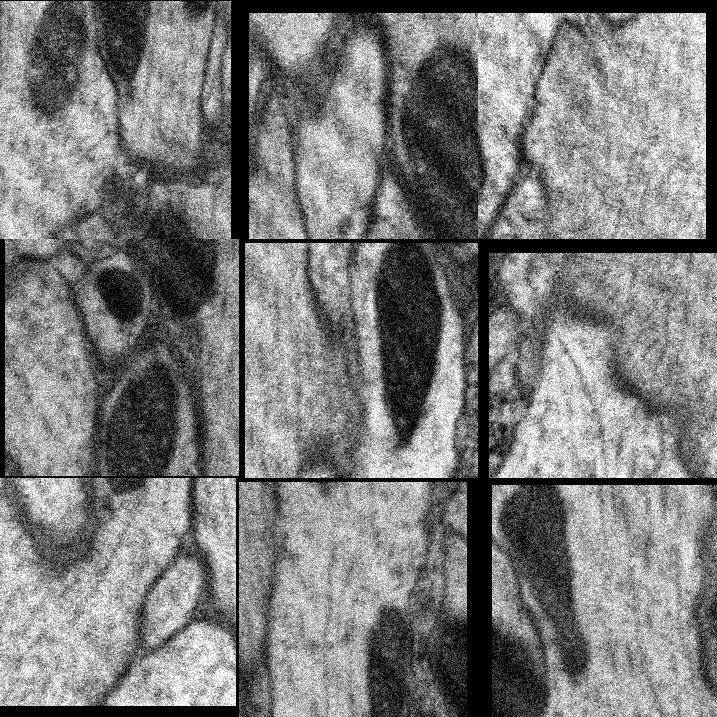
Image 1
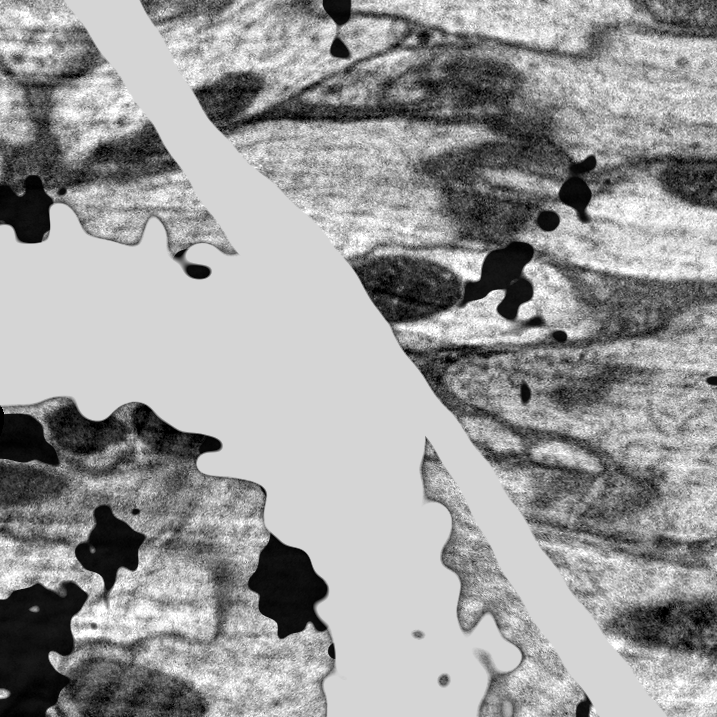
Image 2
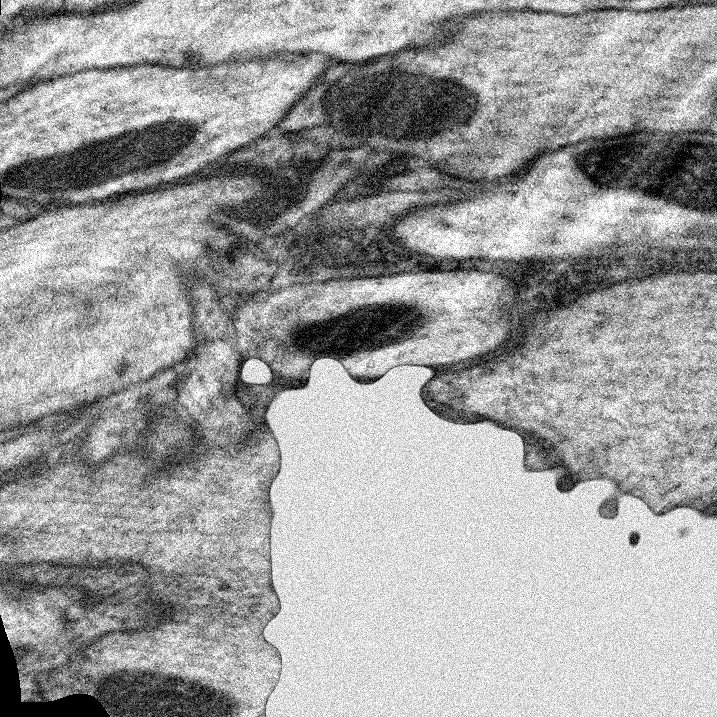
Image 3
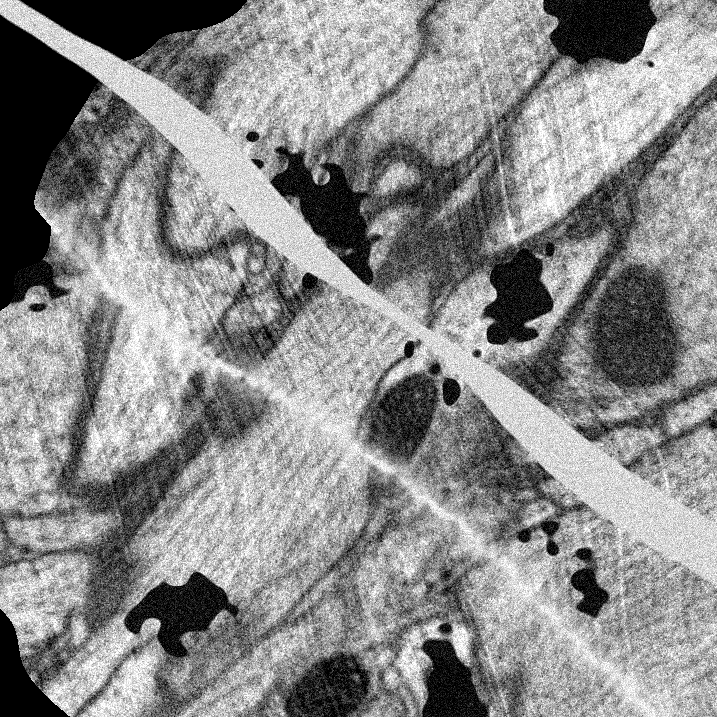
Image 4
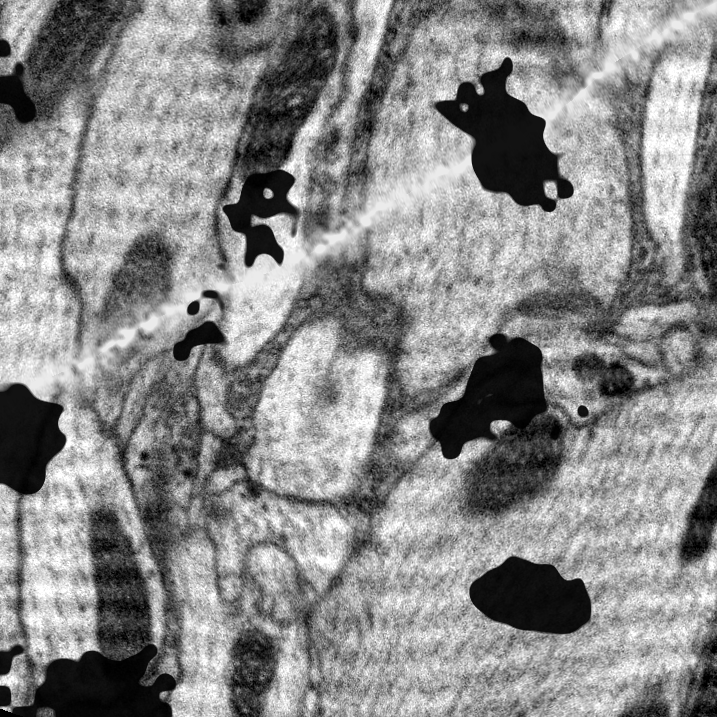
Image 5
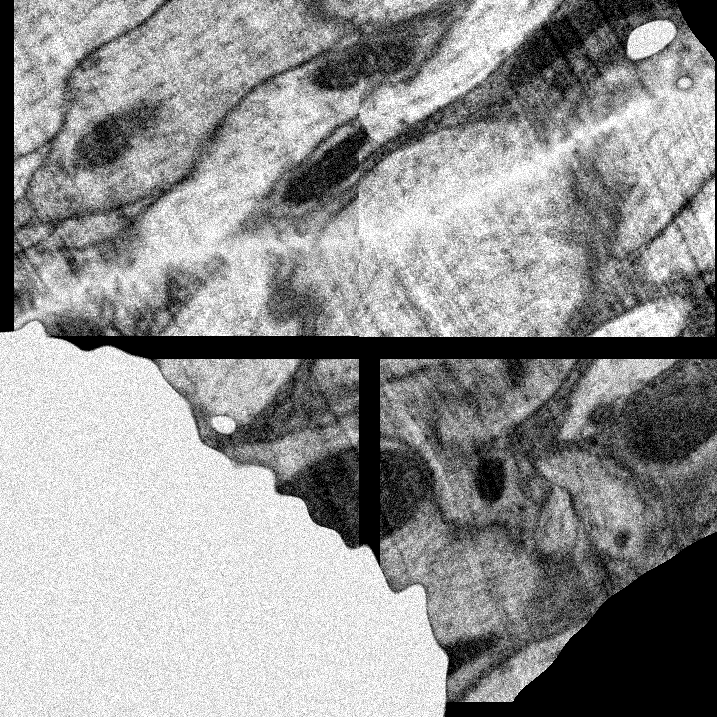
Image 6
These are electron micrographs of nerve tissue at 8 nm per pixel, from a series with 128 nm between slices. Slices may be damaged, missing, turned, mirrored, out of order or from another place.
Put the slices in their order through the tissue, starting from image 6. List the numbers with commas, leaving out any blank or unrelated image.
6, 5, 3, 2, 4, 1

